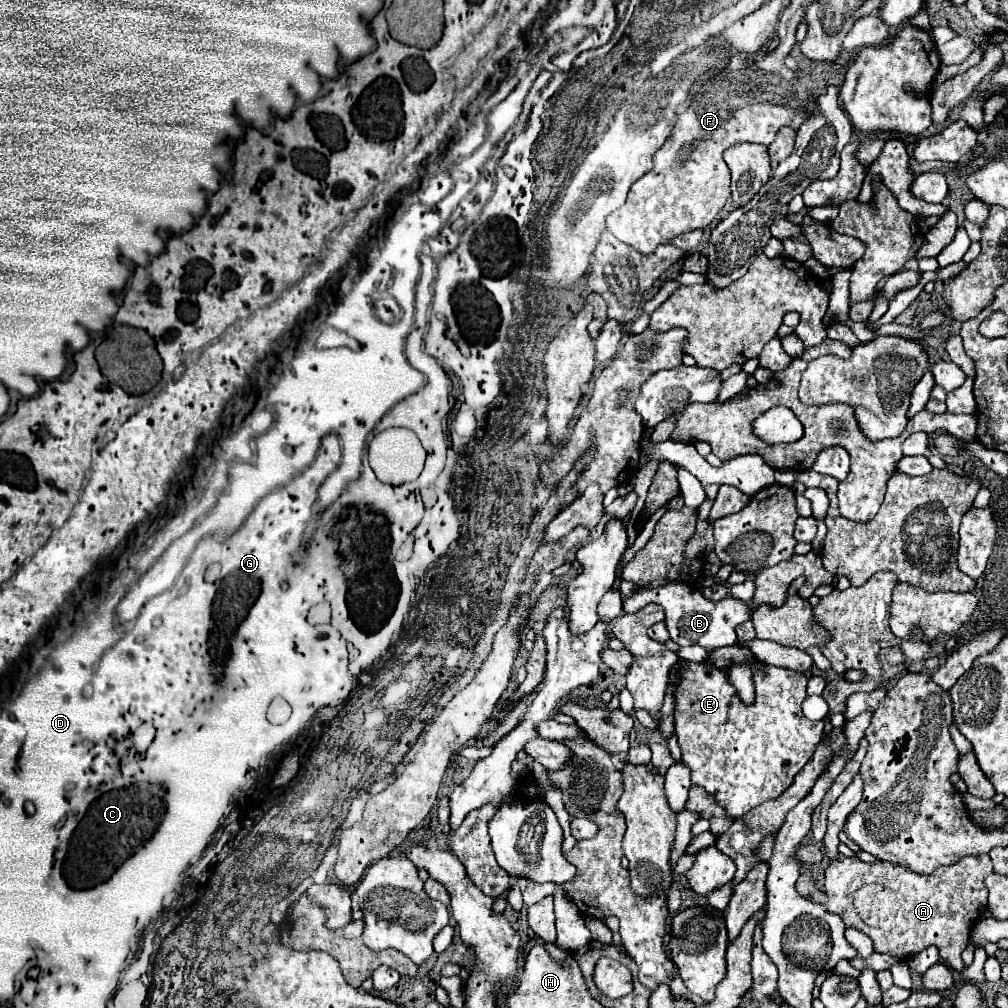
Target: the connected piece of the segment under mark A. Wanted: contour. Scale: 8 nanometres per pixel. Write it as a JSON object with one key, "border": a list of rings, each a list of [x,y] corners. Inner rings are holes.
{"border":[[[839,854],[825,870],[827,912],[837,914],[847,928],[855,926],[867,934],[875,944],[875,952],[907,958],[927,946],[937,946],[941,962],[961,972],[961,952],[965,950],[969,932],[979,914],[987,908],[987,888],[983,880],[989,874],[993,874],[989,854],[965,856],[957,864],[937,868],[927,876],[889,862],[867,864],[859,858]]]}

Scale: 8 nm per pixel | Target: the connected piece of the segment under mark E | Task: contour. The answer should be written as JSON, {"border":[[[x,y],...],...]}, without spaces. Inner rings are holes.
{"border":[[[679,660],[677,682],[675,682],[675,734],[683,750],[683,764],[691,770],[691,782],[705,788],[705,792],[715,798],[715,802],[727,812],[729,818],[745,816],[751,808],[781,796],[797,772],[807,764],[815,746],[823,738],[825,722],[807,720],[801,712],[801,704],[807,698],[805,686],[807,676],[777,668],[771,664],[761,664],[761,670],[755,670],[755,700],[753,704],[743,704],[735,686],[729,684],[727,668],[717,668],[703,662]]]}

